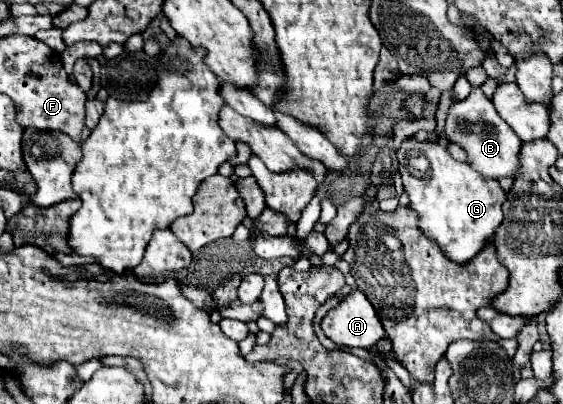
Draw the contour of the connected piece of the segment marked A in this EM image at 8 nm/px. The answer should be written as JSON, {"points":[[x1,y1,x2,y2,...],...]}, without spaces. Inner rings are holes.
{"points":[[352,291,320,321,326,337,344,347,374,347,384,339,384,327,362,291]]}

